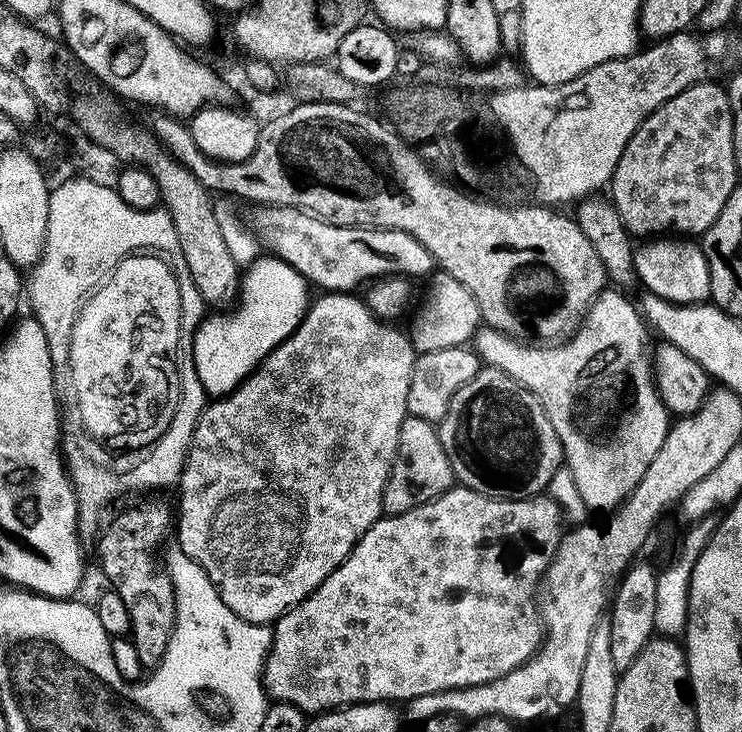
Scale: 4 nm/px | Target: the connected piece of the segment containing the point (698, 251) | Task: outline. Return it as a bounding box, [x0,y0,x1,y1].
[633,238,710,304]

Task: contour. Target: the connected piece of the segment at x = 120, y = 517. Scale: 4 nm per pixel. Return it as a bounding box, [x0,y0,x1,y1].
[99,498,175,670]

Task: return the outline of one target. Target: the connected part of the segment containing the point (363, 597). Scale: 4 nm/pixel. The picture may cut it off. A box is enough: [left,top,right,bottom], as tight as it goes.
[264,486,566,714]

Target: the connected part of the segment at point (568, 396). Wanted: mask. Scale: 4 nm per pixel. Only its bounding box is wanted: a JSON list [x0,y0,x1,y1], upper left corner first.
[472,290,670,514]

